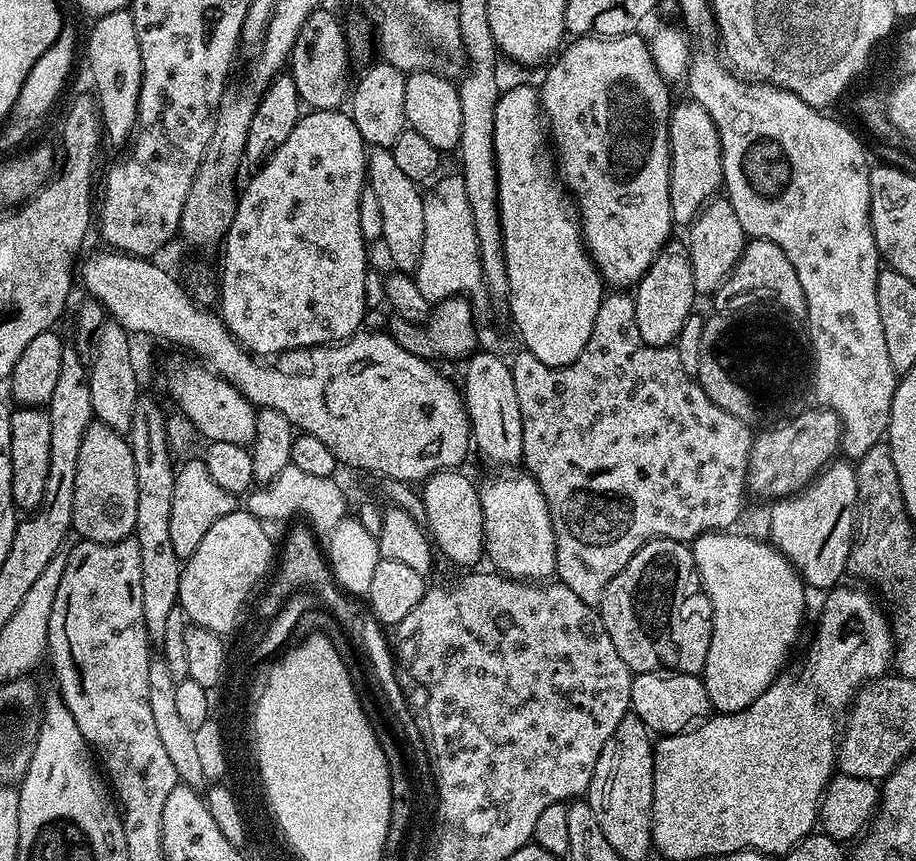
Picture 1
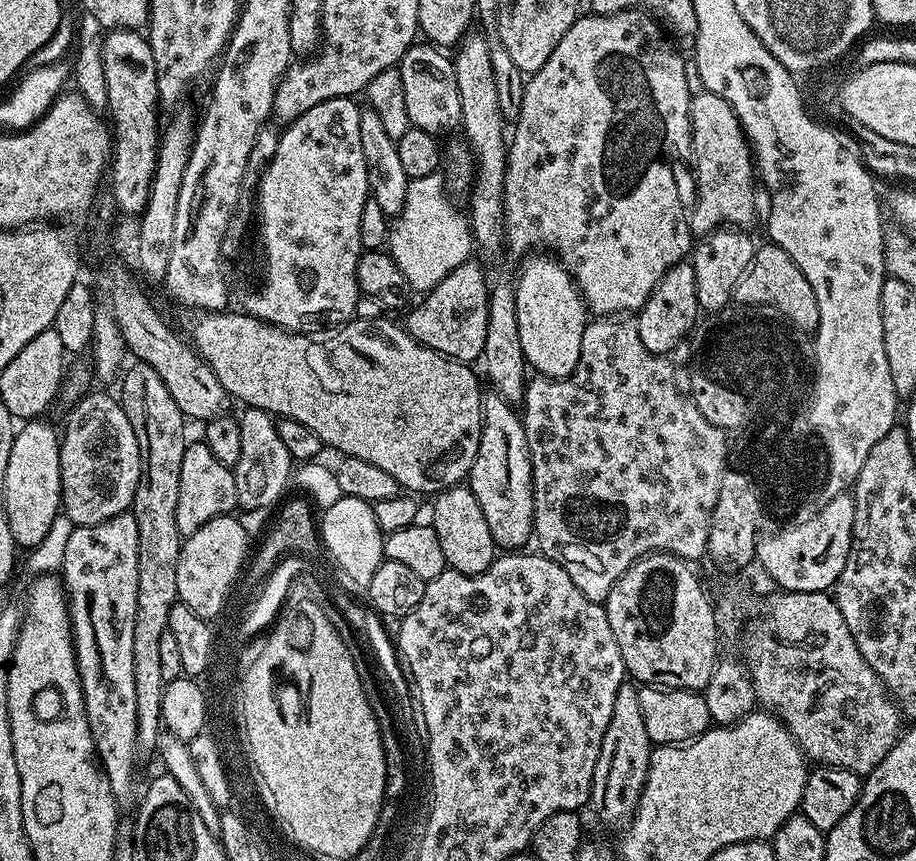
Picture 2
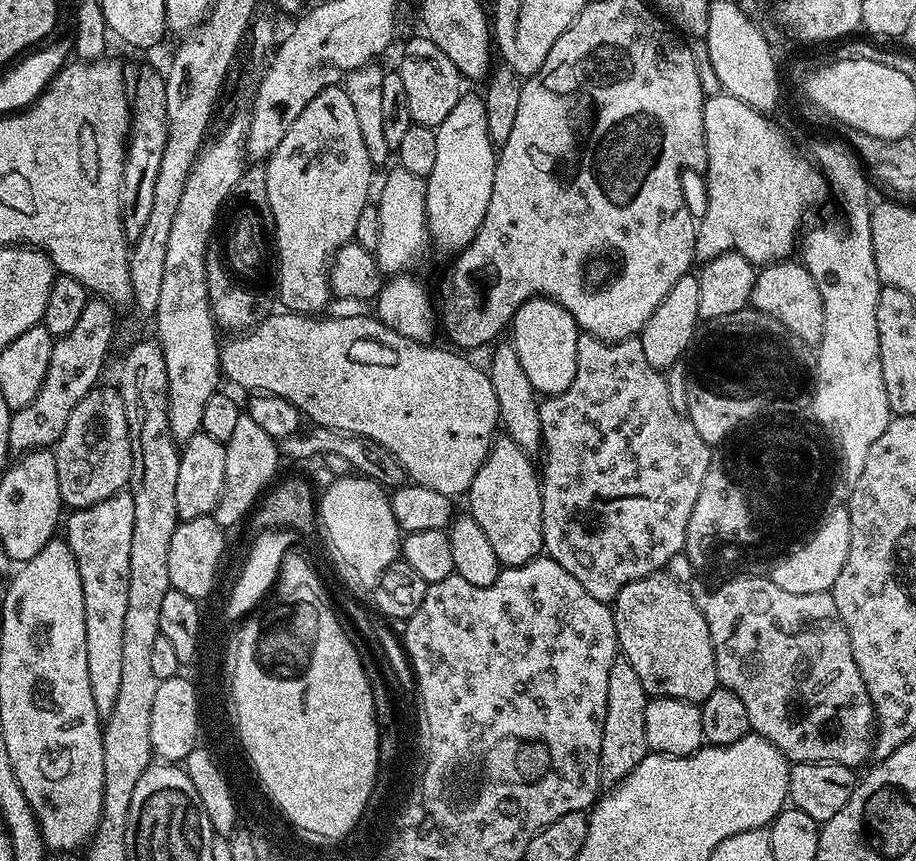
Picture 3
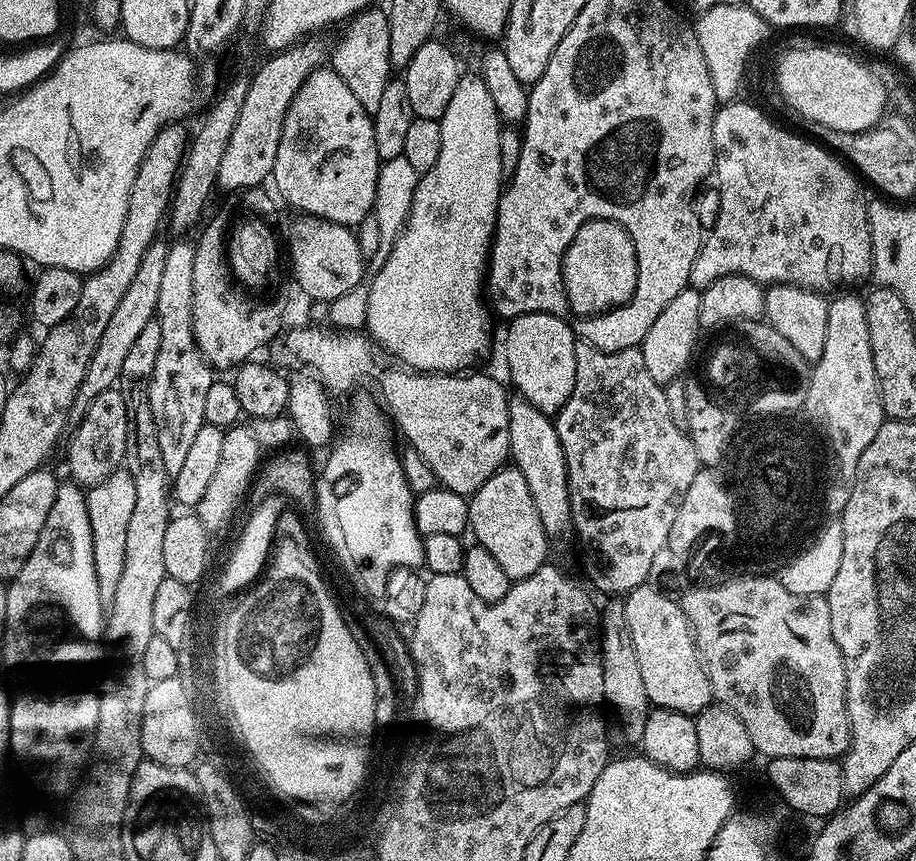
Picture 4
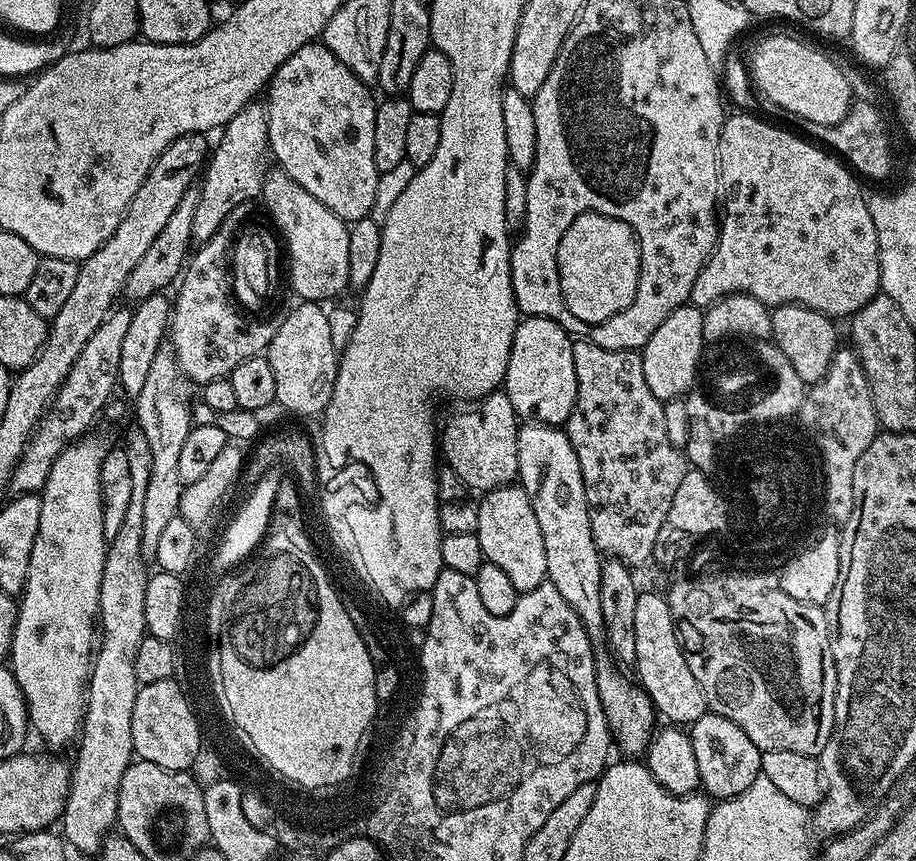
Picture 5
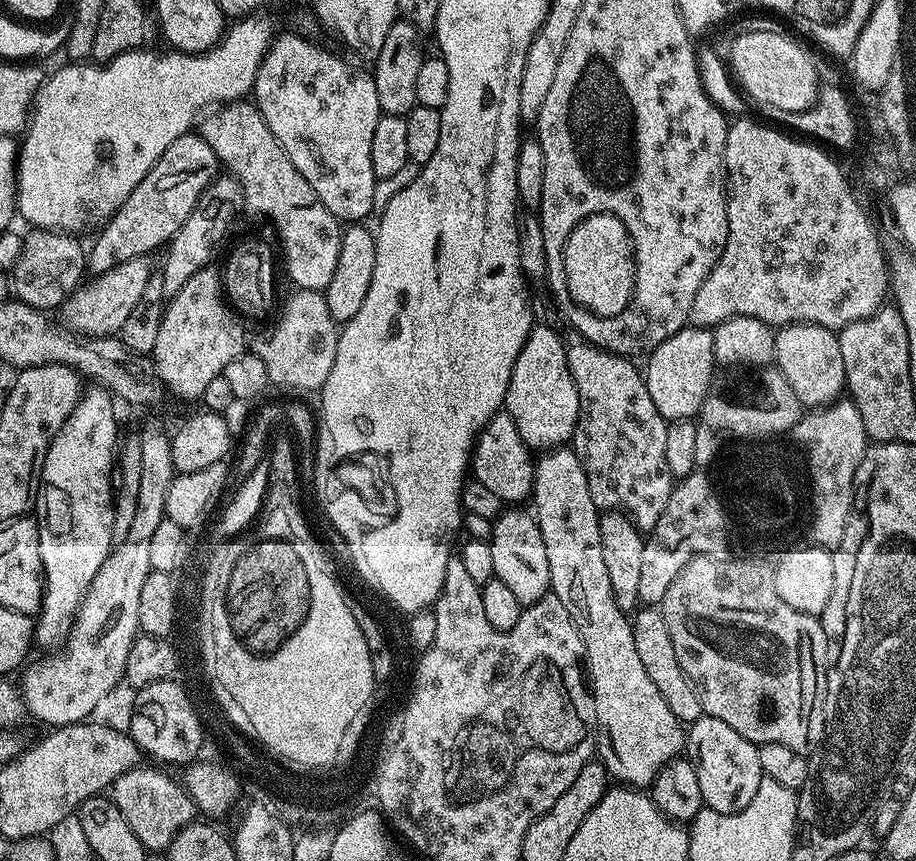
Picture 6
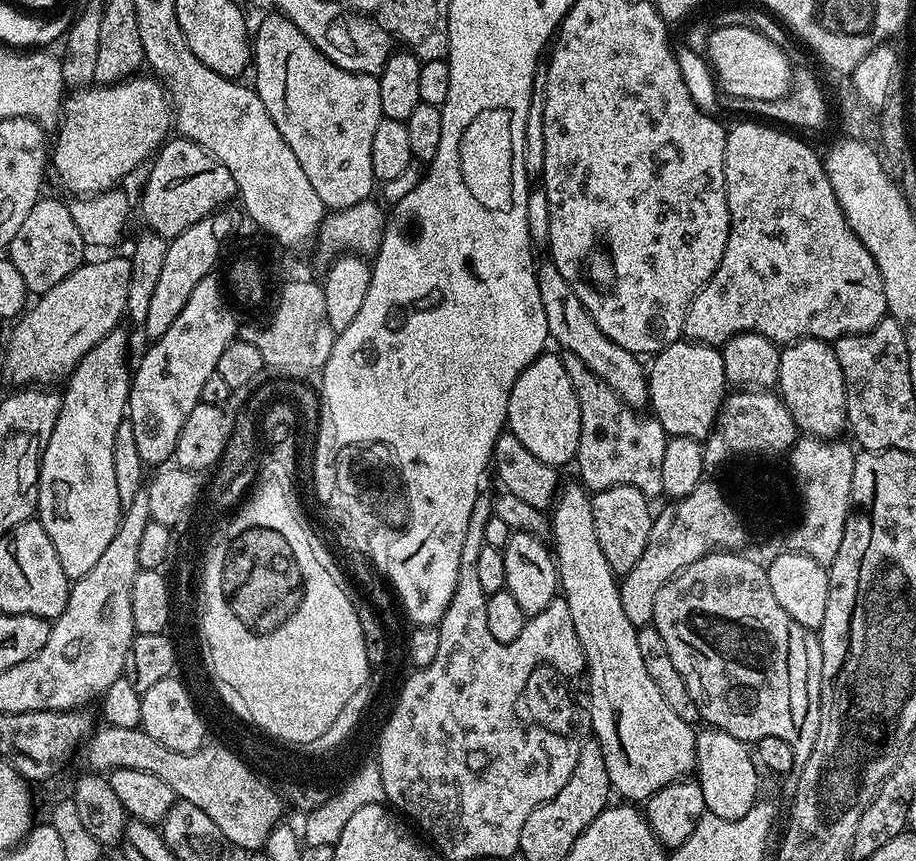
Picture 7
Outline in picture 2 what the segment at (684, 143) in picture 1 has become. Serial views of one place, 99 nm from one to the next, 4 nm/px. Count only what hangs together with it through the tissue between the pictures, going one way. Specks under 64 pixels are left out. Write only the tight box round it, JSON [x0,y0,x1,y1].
[687,92,758,238]

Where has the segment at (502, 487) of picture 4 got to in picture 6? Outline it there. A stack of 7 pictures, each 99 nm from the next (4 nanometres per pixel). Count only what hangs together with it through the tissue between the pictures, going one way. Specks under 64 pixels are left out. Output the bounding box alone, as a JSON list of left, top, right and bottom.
[490,506,552,606]

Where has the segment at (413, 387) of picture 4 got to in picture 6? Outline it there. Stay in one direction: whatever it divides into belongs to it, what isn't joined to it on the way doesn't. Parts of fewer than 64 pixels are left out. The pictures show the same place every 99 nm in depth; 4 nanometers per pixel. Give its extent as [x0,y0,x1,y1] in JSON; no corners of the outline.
[470,410,536,505]

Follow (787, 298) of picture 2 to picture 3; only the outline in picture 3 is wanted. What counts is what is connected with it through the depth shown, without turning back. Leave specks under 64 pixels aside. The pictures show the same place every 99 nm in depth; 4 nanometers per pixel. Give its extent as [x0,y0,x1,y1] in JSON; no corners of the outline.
[750,259,824,346]

